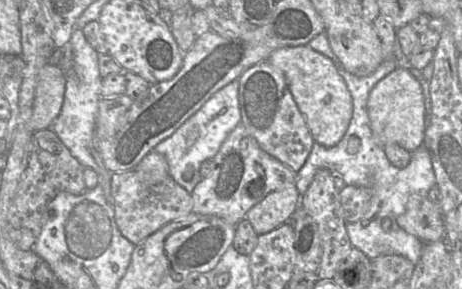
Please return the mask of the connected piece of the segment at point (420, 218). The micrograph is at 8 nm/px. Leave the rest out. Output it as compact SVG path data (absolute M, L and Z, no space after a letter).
M413 194L405 211L397 217L398 226L417 237L423 243L445 239L445 227L441 210L426 196Z

